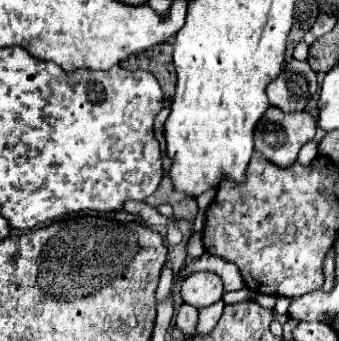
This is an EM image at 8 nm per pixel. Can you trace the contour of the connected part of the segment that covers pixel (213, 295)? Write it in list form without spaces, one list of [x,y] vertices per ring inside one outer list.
[[[209,271],[191,273],[181,283],[181,297],[195,309],[209,307],[223,297],[223,281],[219,275]]]

